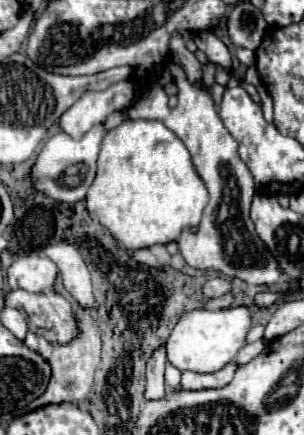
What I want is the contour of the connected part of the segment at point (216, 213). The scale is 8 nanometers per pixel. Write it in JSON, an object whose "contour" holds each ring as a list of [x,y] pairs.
{"contour":[[[171,62],[169,68],[178,88],[176,108],[168,108],[162,86],[152,84],[150,90],[126,112],[110,114],[104,120],[104,130],[116,128],[124,120],[124,116],[146,118],[146,120],[152,118],[164,122],[188,148],[192,156],[192,166],[198,172],[198,176],[204,180],[206,190],[210,194],[210,200],[202,212],[202,220],[198,228],[196,230],[186,228],[178,238],[178,248],[186,264],[198,270],[218,270],[230,278],[240,278],[248,284],[272,286],[284,274],[280,270],[278,260],[272,256],[272,252],[254,232],[254,224],[248,216],[250,202],[256,194],[256,186],[254,186],[254,178],[250,176],[250,170],[238,156],[238,144],[224,128],[210,92],[192,86],[178,64]]]}

